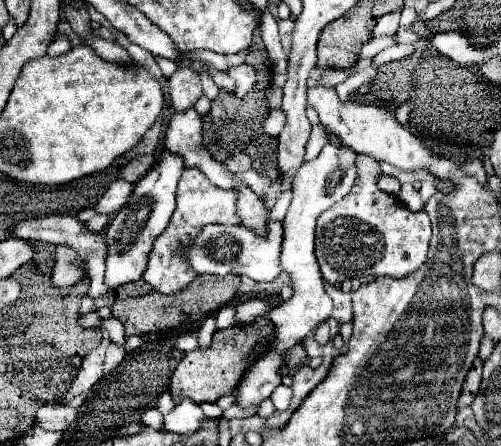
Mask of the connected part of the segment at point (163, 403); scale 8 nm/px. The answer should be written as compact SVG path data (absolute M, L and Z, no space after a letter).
M167 390L167 392L163 392L163 394L159 396L159 400L157 400L155 408L159 408L159 412L161 412L161 414L168 414L171 408L175 408L175 400L173 400L173 396L171 396L171 392L169 392L169 390Z

